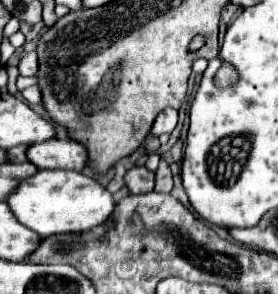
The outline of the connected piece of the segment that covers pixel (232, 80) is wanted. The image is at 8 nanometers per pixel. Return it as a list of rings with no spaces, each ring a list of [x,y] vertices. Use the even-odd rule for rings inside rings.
[[[223,64],[217,72],[214,83],[221,88],[235,84],[239,79],[239,74],[231,64]]]

